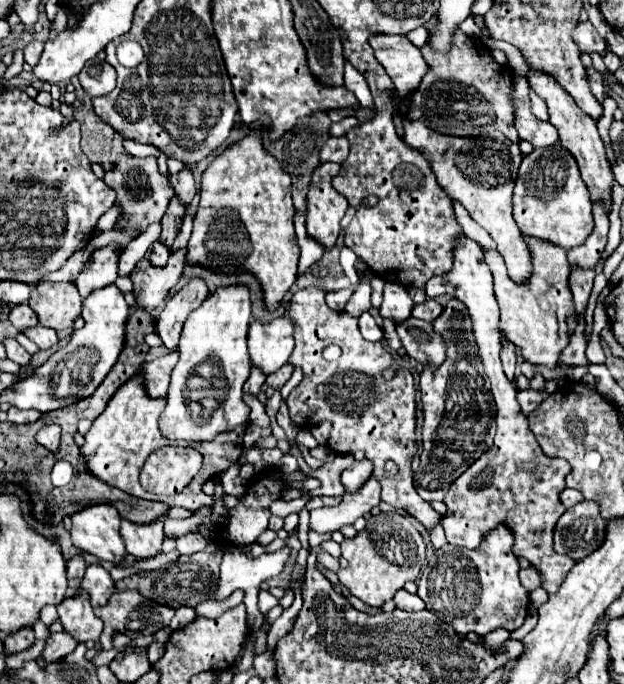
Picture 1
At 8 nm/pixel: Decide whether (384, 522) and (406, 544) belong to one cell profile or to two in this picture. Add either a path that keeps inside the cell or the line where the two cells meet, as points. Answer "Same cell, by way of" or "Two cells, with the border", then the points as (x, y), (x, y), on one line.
Same cell, by way of (396, 531)

